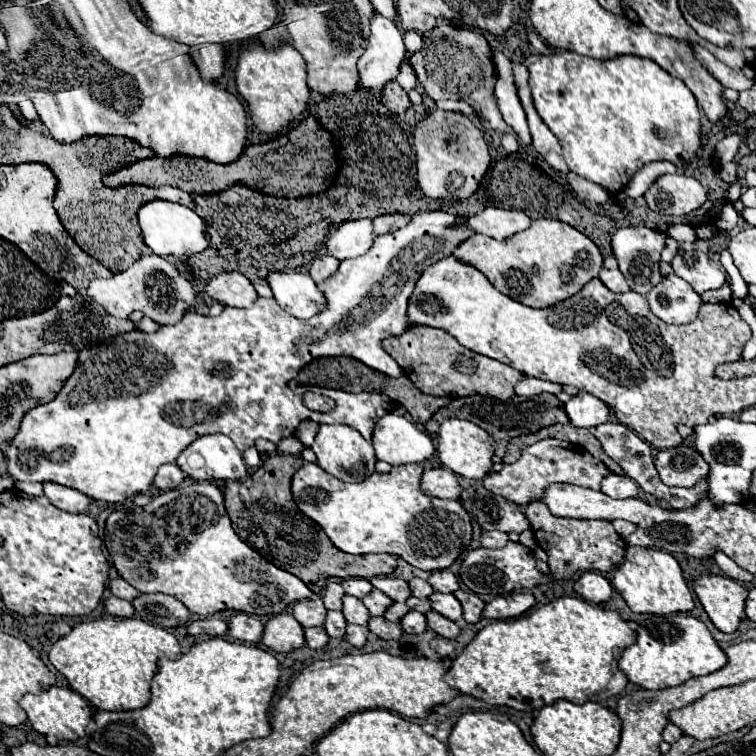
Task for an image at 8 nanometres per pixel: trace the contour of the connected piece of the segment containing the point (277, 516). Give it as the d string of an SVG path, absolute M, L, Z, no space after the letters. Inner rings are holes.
M274 454L262 462L262 466L248 478L248 480L228 480L224 484L224 504L228 510L228 516L232 520L232 526L240 540L248 542L254 550L258 550L264 558L274 560L276 566L282 570L288 570L290 574L296 574L302 582L308 582L312 586L314 594L320 594L322 586L326 586L328 578L348 578L348 576L360 576L360 578L372 578L372 576L388 576L396 568L396 558L390 554L364 554L364 556L352 556L342 550L338 550L324 530L314 524L310 518L306 518L292 500L290 492L290 478L292 474L304 464L300 456L290 454ZM252 514L256 514L256 524ZM250 532L250 536L248 536ZM268 544L272 550L268 550Z

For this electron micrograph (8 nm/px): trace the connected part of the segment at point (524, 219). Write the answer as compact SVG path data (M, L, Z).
M486 208L482 214L464 218L472 230L478 234L506 240L526 228L532 226L532 218L520 210L504 210L504 208Z

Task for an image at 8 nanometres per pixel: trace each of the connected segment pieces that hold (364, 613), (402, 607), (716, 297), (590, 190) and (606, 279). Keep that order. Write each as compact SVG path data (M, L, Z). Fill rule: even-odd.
M344 596L344 618L348 624L360 624L360 626L366 626L368 620L370 620L370 612L368 608L364 606L364 602L360 598L354 598L354 596Z
M394 602L394 604L386 610L384 618L390 620L390 622L396 622L396 624L398 624L398 622L402 620L402 616L404 616L408 610L410 610L410 608L408 608L406 604L398 604L398 602Z
M724 284L719 289L706 291L701 295L703 303L719 303L719 302L730 302L731 300L731 287L729 284Z
M568 172L566 178L568 178L568 184L572 186L572 190L578 194L578 198L588 200L588 202L596 202L596 204L608 202L610 194L608 194L602 186L598 186L598 184L594 184L594 182L588 182L588 180L580 178L580 176L574 174L574 172Z
M602 268L602 272L598 274L598 278L604 282L604 286L608 286L612 292L628 292L630 286L624 278L624 274L620 270L608 270L608 268Z

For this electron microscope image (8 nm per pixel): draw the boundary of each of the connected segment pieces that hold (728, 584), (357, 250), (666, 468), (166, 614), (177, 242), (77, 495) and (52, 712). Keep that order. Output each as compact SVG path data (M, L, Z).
M700 576L692 588L718 630L734 632L738 628L748 598L742 584L728 576Z
M352 220L344 222L338 230L332 232L326 248L338 260L356 258L366 254L374 244L374 226L372 220Z
M676 446L670 450L662 450L654 460L660 480L666 486L682 486L692 488L698 480L710 474L710 466L704 458L690 446Z
M140 594L132 600L132 606L144 622L162 628L176 628L190 620L190 610L168 594Z
M152 200L140 206L138 224L142 228L142 236L146 246L158 256L190 256L208 248L206 242L206 226L202 218L192 210L178 202L168 200Z
M46 482L44 494L60 510L74 512L74 514L88 514L90 512L90 498L86 494L74 490L74 488L66 488L66 486L60 486L60 484Z
M52 686L42 694L26 694L20 700L20 706L28 714L28 720L36 732L40 732L42 736L54 736L56 740L68 740L68 742L74 742L86 734L86 726L94 714L86 698L82 698L74 690L58 686Z

